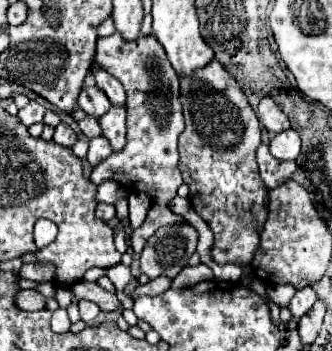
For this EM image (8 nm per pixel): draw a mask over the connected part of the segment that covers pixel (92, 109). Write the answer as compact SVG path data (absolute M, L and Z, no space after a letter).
M84 87L78 97L78 105L84 109L86 115L92 115L96 119L100 119L112 107L112 103L98 87Z

